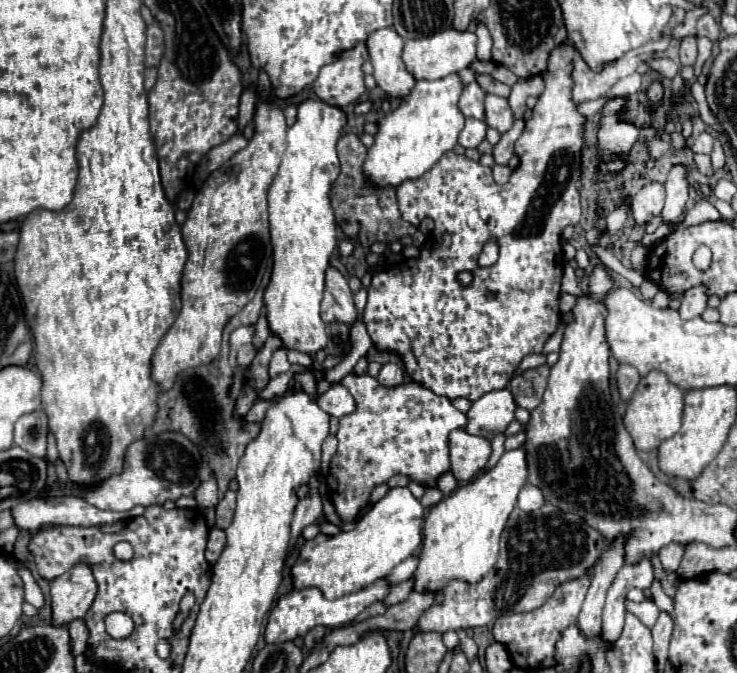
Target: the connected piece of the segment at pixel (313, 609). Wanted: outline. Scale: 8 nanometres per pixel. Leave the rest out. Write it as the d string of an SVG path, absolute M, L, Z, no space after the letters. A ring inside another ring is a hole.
M385 579L375 581L373 585L365 587L363 591L357 593L349 593L343 595L339 599L325 599L323 593L315 587L309 589L293 589L291 593L287 593L285 597L279 599L279 603L273 607L269 619L267 619L267 627L265 627L265 643L287 643L293 641L295 637L305 637L305 633L317 625L325 625L325 627L341 627L341 625L349 625L365 607L369 607L375 601L381 601L385 595L389 593L389 583Z

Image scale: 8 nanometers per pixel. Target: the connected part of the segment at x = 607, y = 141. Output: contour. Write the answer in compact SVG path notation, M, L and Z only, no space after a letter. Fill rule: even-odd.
M611 99L607 101L603 109L601 129L599 129L599 147L605 171L619 171L625 167L625 155L629 155L633 143L639 139L639 129L631 123L623 123L617 113L623 107L623 99Z

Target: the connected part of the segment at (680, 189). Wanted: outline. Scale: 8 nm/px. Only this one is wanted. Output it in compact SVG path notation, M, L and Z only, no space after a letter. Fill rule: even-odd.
M677 165L671 169L669 179L665 183L667 189L667 199L665 199L665 207L663 213L659 213L659 217L653 217L647 225L645 225L645 233L655 233L655 229L663 223L671 223L675 221L683 211L685 211L685 203L687 203L687 171L685 167Z

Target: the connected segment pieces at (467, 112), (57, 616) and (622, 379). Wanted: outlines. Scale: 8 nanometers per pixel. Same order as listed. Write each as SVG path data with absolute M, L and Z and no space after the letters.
M473 81L469 83L461 97L459 97L459 111L465 115L465 117L475 117L475 119L483 119L485 117L485 109L483 109L483 97L485 97L485 91Z
M75 565L69 573L51 581L51 609L53 625L67 625L85 617L97 593L89 565Z
M621 365L619 371L617 371L617 385L619 385L619 393L621 393L621 399L623 401L629 401L635 387L639 385L641 381L641 375L637 373L635 367L631 365Z

